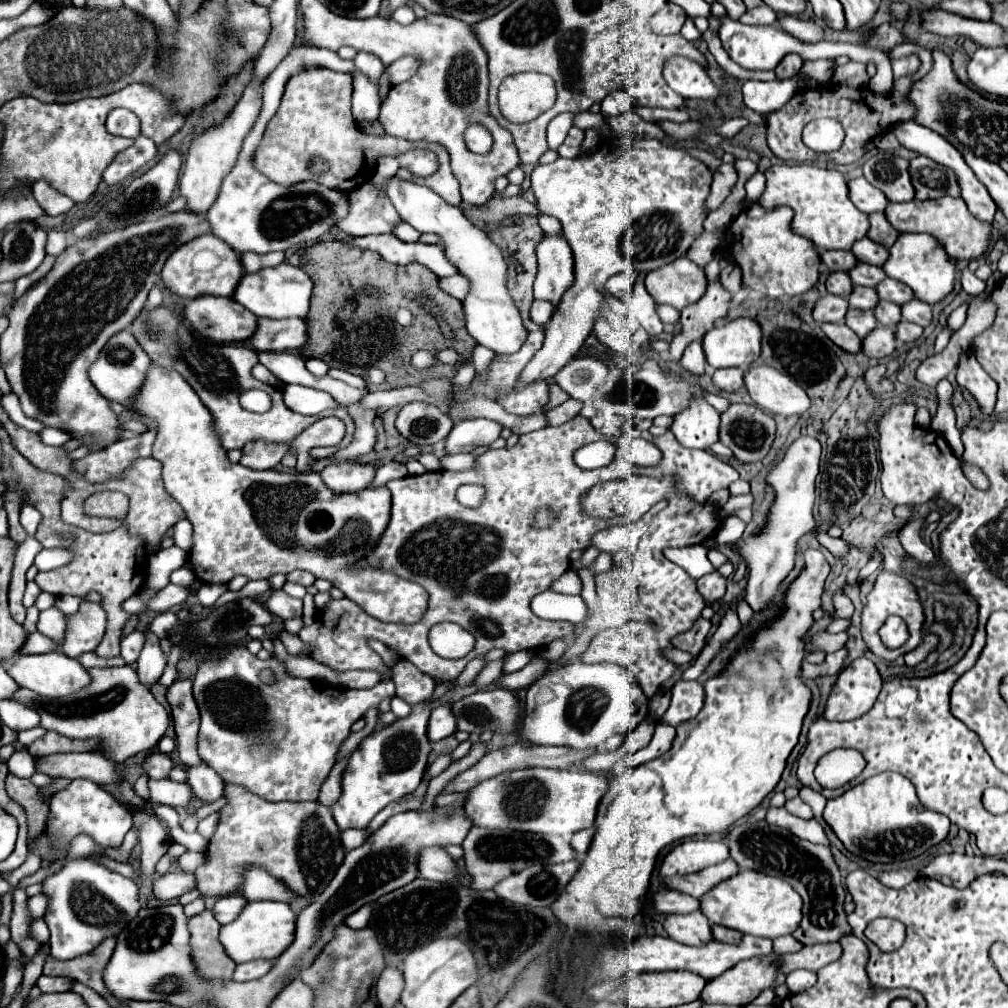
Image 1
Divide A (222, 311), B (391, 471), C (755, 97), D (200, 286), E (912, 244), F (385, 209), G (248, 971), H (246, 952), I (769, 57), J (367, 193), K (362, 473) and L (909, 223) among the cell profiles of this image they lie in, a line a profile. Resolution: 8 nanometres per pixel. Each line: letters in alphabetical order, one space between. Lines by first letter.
A
B
C
D
E
F J
G
H
I
K
L

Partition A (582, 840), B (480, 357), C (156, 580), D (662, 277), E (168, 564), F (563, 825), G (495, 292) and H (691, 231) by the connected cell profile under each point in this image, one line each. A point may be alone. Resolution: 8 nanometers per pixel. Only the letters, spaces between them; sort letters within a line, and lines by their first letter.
A
B
C E
D
F
G
H

